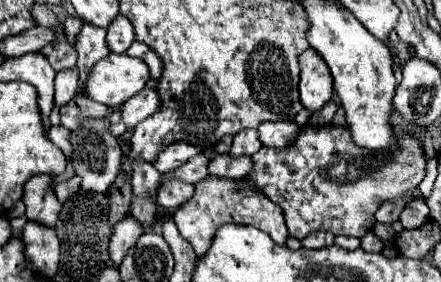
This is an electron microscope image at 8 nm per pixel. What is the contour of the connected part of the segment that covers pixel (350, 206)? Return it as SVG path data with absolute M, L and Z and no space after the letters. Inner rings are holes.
M325 125L325 127L303 127L303 131L297 137L297 143L289 149L275 149L275 147L261 147L253 157L253 169L245 177L257 191L261 191L265 197L269 197L275 205L283 209L285 223L289 229L289 235L295 239L305 239L311 231L329 231L333 235L351 235L351 237L363 237L371 227L375 225L375 211L377 205L381 205L385 199L397 199L403 193L419 187L419 183L425 177L425 157L419 143L405 135L401 143L395 143L393 153L381 153L381 151L365 151L353 145L349 137L347 127L337 125Z

